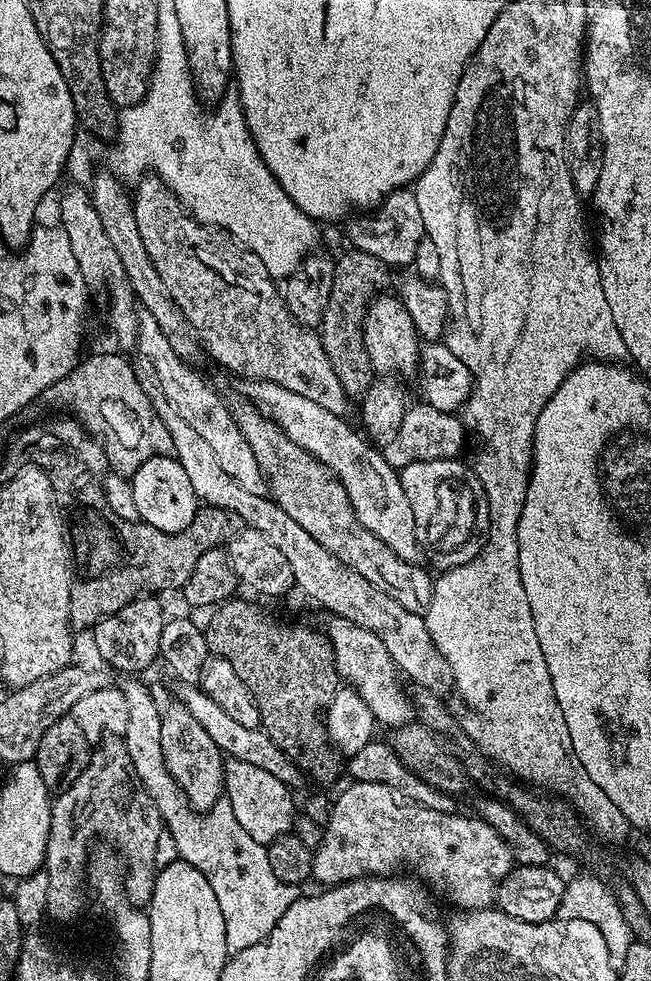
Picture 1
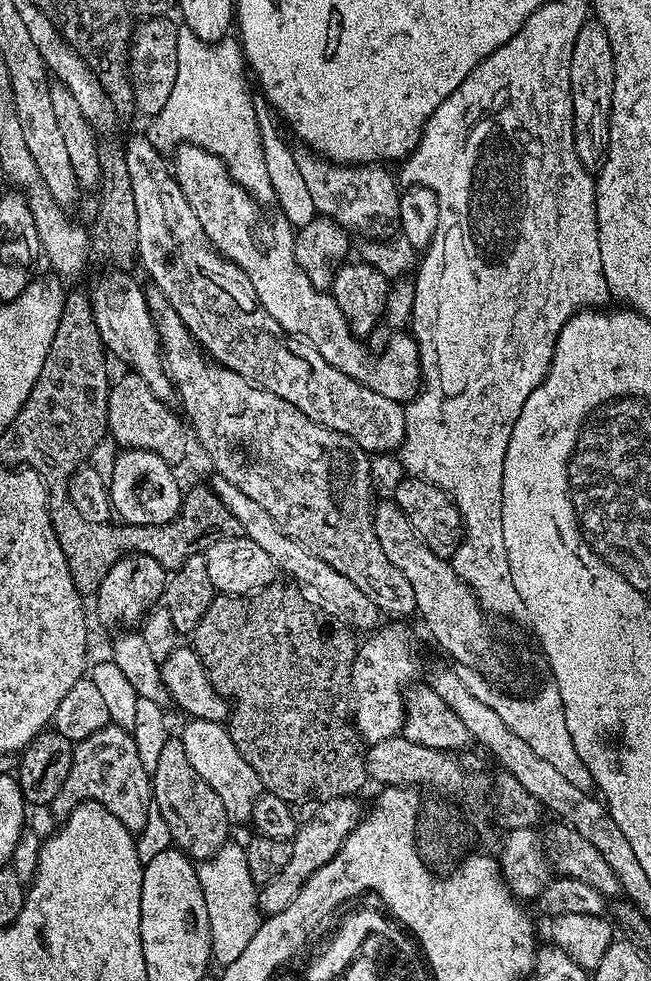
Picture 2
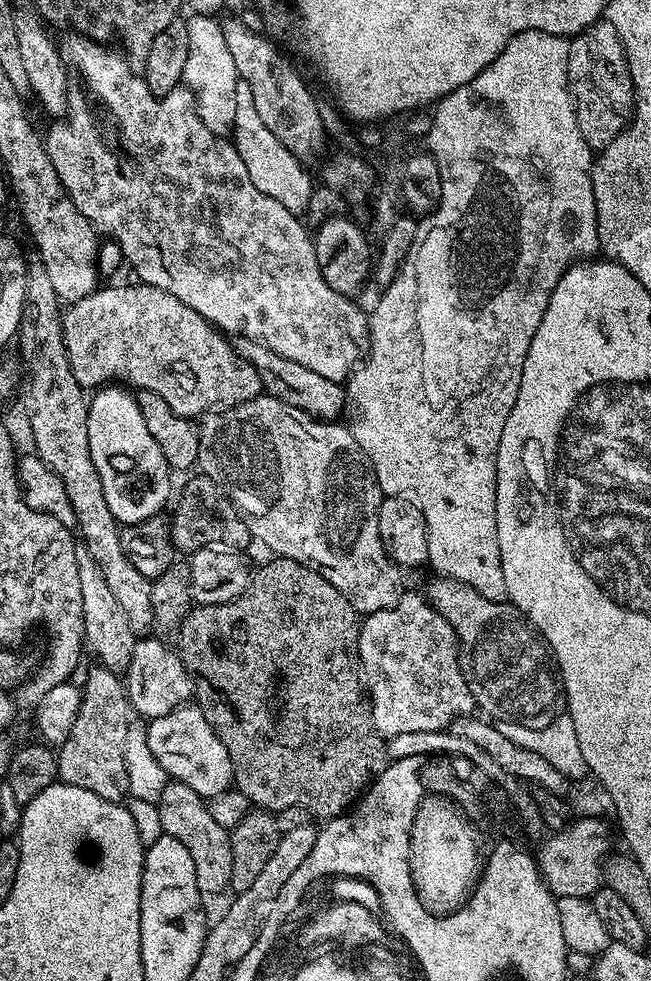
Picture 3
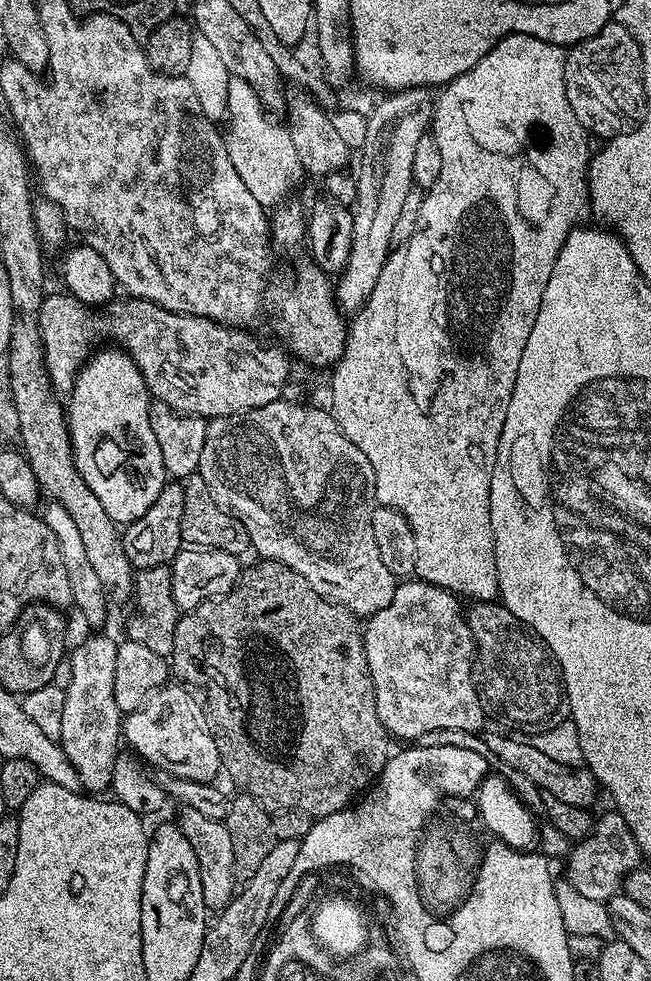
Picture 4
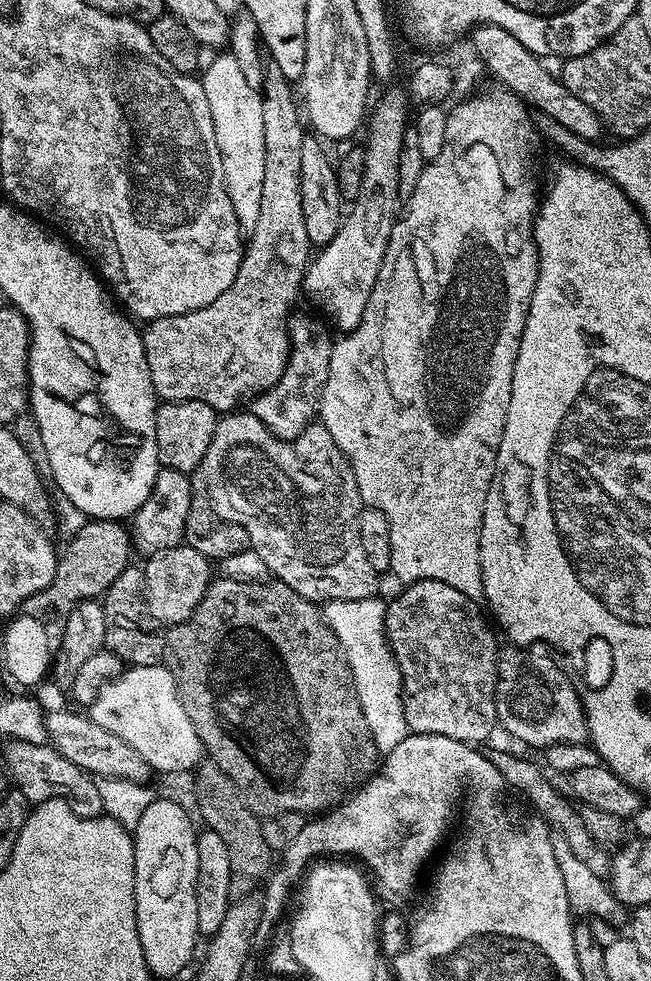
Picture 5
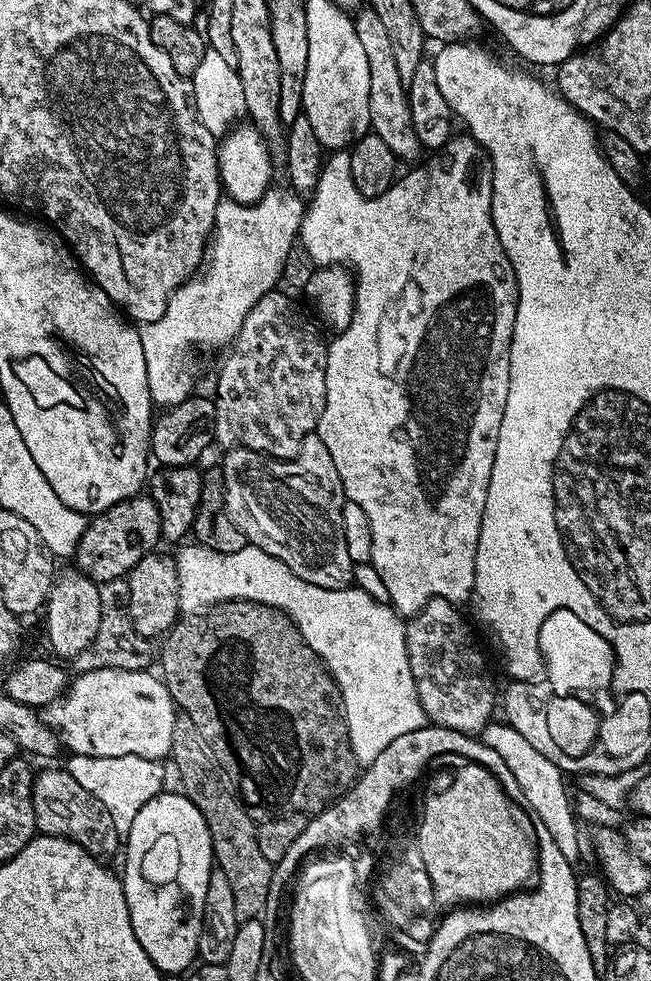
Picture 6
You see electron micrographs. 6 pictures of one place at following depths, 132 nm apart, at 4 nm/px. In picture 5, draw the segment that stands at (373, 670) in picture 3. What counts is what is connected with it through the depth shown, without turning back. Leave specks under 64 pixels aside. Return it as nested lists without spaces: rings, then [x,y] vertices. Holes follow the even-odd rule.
[[[415,580],[413,584],[401,589],[392,601],[390,599],[387,601],[384,610],[384,633],[388,635],[388,645],[398,662],[404,687],[404,713],[408,727],[412,732],[442,734],[446,738],[461,740],[463,744],[479,745],[481,743],[479,740],[486,739],[498,728],[496,718],[497,633],[486,619],[481,605],[477,601],[466,598],[462,590],[454,590],[454,586],[446,582]]]

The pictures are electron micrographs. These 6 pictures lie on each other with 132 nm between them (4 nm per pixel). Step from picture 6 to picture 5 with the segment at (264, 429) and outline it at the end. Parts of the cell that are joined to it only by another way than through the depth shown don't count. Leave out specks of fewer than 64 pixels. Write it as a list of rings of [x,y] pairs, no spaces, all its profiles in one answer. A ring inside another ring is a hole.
[[[293,315],[289,319],[286,368],[282,370],[278,382],[259,393],[251,401],[253,404],[250,404],[252,415],[258,417],[280,440],[298,438],[298,434],[302,434],[302,430],[306,430],[309,424],[317,419],[320,392],[330,374],[330,354],[334,336],[328,333],[329,325],[323,319],[312,316]]]

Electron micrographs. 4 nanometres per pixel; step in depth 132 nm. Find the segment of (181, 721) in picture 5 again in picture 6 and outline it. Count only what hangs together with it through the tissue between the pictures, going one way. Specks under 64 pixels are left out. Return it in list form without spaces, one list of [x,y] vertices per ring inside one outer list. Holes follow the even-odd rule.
[[[99,668],[89,672],[80,672],[71,681],[70,687],[60,694],[52,704],[42,708],[42,720],[58,737],[65,749],[76,752],[80,758],[118,758],[119,756],[137,756],[163,761],[171,753],[174,738],[174,722],[178,715],[176,704],[159,675],[151,676],[151,671],[118,670],[117,668]]]

